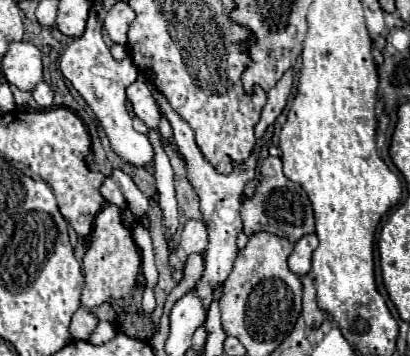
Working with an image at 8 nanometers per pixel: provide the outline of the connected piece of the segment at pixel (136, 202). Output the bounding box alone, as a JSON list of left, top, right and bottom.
[113,169,150,219]

